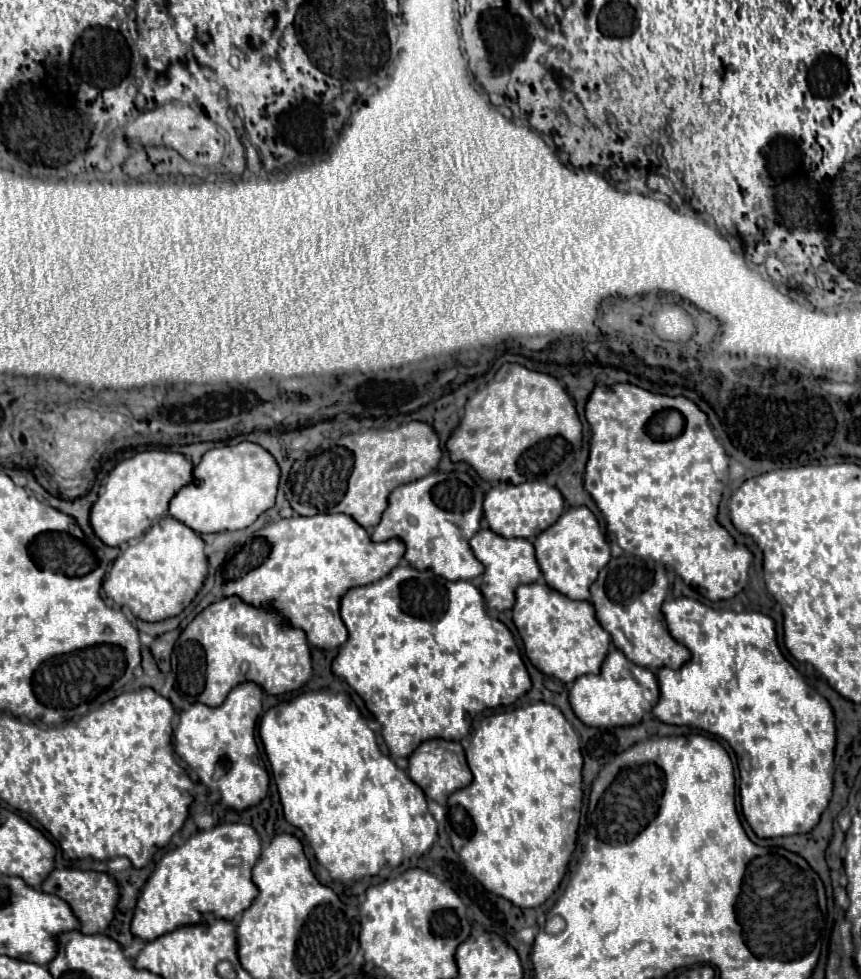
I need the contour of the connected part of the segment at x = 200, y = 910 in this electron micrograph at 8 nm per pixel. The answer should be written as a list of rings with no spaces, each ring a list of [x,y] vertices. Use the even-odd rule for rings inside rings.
[[[218,824],[210,830],[196,832],[190,840],[176,847],[176,850],[162,856],[156,864],[152,876],[142,888],[138,898],[134,918],[132,918],[132,934],[150,942],[162,934],[168,934],[184,924],[198,924],[212,918],[234,920],[238,918],[258,896],[258,888],[252,882],[252,866],[260,858],[260,836],[252,826],[246,824]]]

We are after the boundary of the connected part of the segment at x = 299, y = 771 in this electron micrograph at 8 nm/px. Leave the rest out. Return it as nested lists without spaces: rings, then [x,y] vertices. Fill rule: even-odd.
[[[318,690],[318,692],[302,692],[286,702],[276,704],[274,708],[270,708],[262,720],[260,720],[260,738],[264,742],[264,750],[268,754],[268,760],[271,766],[271,775],[279,793],[280,802],[282,802],[282,812],[286,816],[286,820],[300,828],[306,836],[306,840],[310,842],[310,846],[316,852],[316,860],[330,872],[330,876],[338,882],[352,882],[352,880],[360,880],[364,876],[376,876],[384,866],[398,866],[402,860],[412,858],[414,854],[424,854],[426,850],[430,850],[430,846],[436,840],[436,820],[428,810],[426,804],[426,794],[422,792],[422,788],[418,788],[418,784],[414,784],[410,780],[410,776],[400,770],[390,756],[382,754],[378,742],[376,742],[376,734],[368,728],[368,720],[360,714],[358,706],[354,704],[354,700],[344,694],[344,692],[330,692],[330,690]]]

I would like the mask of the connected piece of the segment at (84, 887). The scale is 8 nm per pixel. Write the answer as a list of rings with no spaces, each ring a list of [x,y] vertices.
[[[66,868],[66,870],[52,870],[52,874],[42,884],[42,890],[48,894],[54,894],[62,900],[66,900],[74,914],[78,916],[82,924],[84,934],[98,934],[104,932],[114,918],[114,908],[120,898],[118,882],[106,874],[106,872],[92,872],[92,870],[78,870],[78,868]]]

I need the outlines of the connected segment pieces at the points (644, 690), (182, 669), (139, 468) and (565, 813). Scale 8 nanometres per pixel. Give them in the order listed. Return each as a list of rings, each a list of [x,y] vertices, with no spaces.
[[[610,650],[602,664],[600,674],[580,676],[570,688],[570,704],[574,714],[586,724],[596,728],[612,728],[612,726],[628,726],[638,724],[646,712],[654,708],[660,698],[658,678],[650,668],[638,666],[634,662],[626,662],[628,658],[620,650]]]
[[[228,596],[216,600],[208,608],[204,608],[178,636],[174,652],[172,652],[172,672],[176,676],[178,692],[188,702],[202,702],[208,706],[218,706],[228,696],[230,688],[242,682],[256,682],[268,694],[284,694],[302,688],[312,676],[310,664],[310,644],[306,640],[306,632],[290,626],[274,608],[268,606],[252,606],[240,600],[238,596]]]
[[[146,450],[120,462],[110,472],[104,492],[92,506],[90,524],[98,538],[108,546],[120,546],[142,536],[152,526],[152,522],[168,510],[174,494],[194,480],[192,468],[192,462],[184,454],[162,450]]]
[[[546,702],[498,712],[484,718],[466,748],[466,760],[474,774],[470,786],[448,798],[452,846],[466,870],[494,892],[520,908],[544,904],[562,882],[576,848],[582,808],[582,754],[580,738],[564,714]]]

